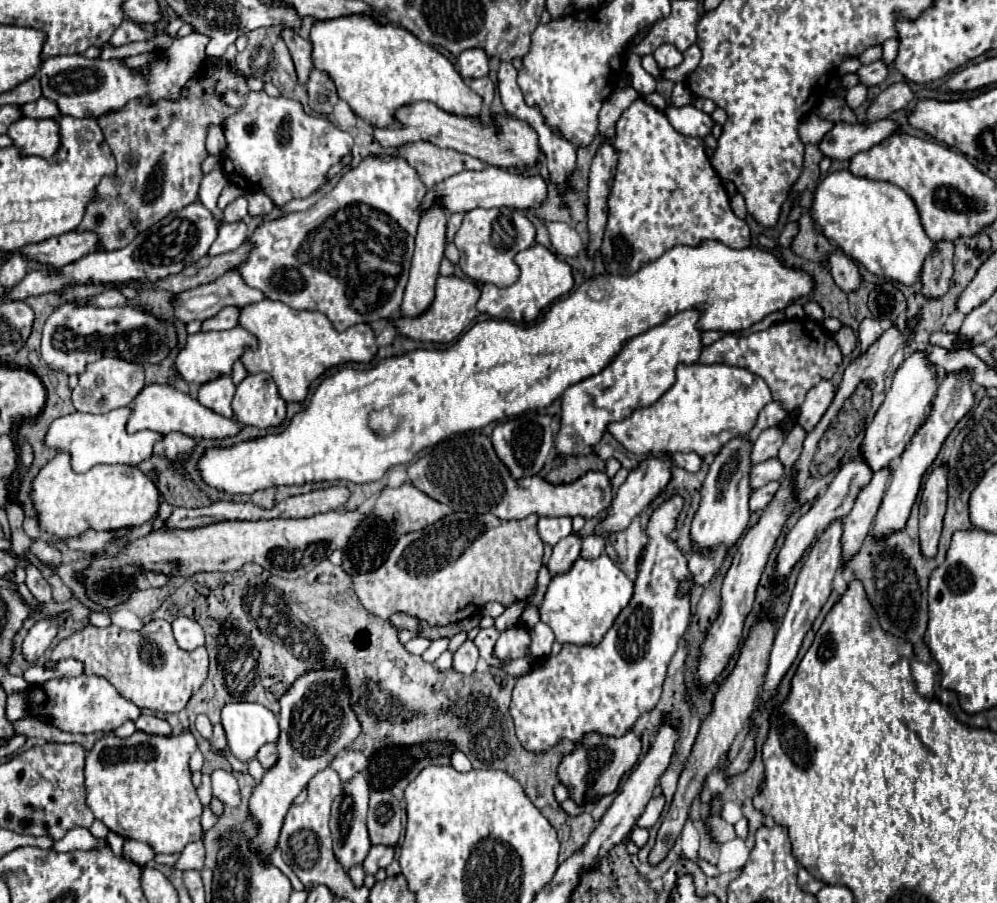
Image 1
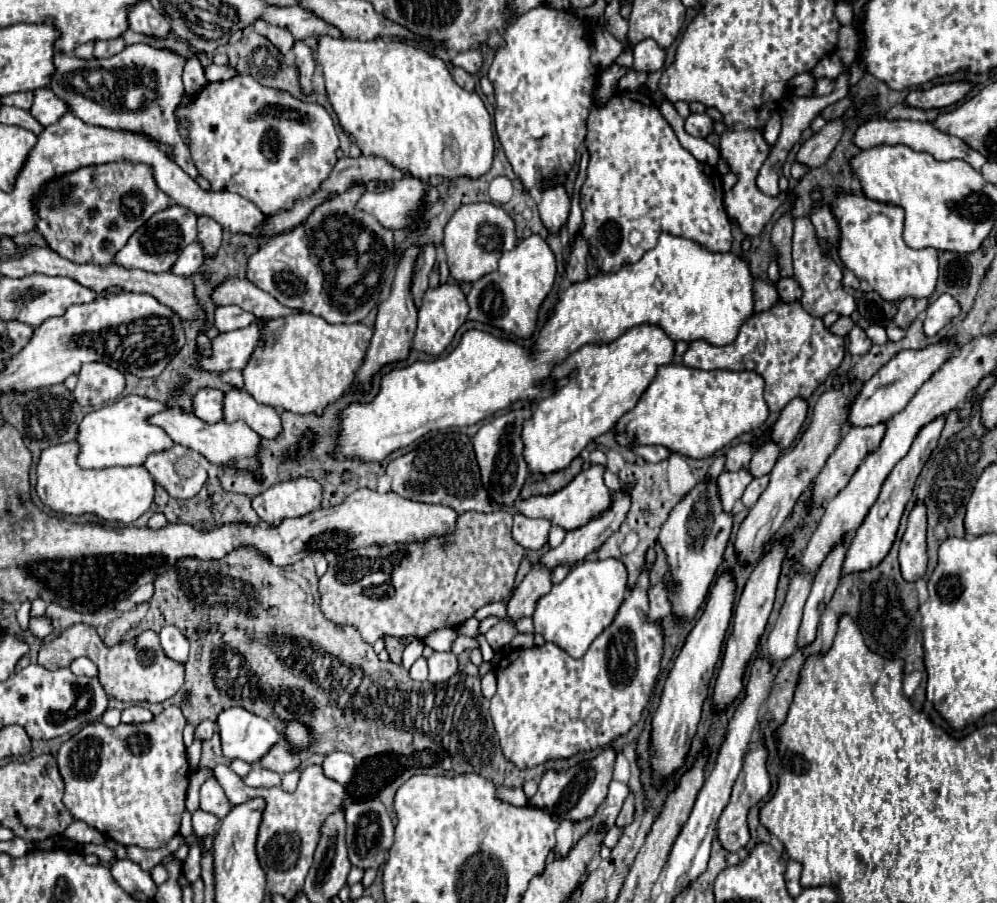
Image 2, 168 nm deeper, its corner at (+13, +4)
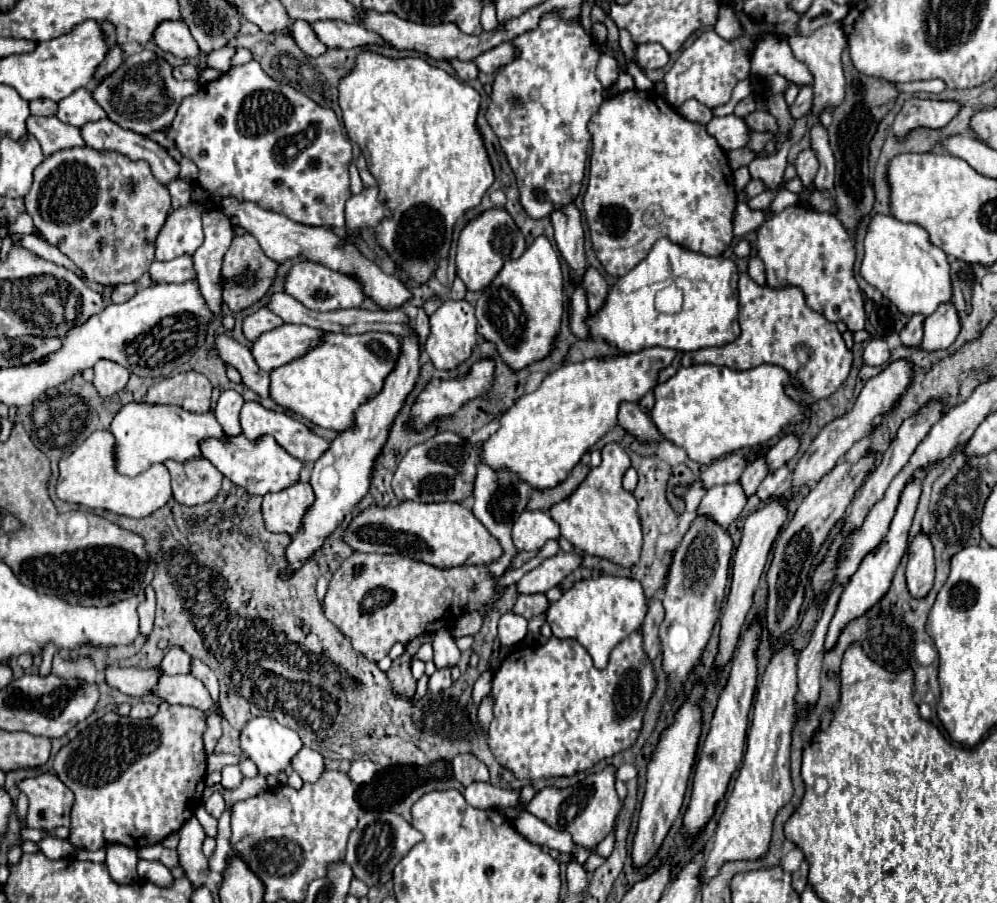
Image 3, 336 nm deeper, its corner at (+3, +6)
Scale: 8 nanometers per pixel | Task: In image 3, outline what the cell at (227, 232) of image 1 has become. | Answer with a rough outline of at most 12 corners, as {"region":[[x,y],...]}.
{"region":[[191,256],[155,260],[147,274],[151,284],[195,278]]}

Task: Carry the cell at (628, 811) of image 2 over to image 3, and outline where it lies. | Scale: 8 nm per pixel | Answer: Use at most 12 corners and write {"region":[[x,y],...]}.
{"region":[[615,768],[543,788],[525,810],[579,848],[615,826]]}

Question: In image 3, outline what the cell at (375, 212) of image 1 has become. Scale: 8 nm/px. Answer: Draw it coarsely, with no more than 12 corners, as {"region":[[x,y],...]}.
{"region":[[295,264],[285,292],[315,312],[359,308],[353,276]]}

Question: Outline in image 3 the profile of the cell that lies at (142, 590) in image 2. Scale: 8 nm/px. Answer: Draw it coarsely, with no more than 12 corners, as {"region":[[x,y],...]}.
{"region":[[145,588],[145,602],[137,608],[141,632],[149,636],[155,616],[155,592]]}

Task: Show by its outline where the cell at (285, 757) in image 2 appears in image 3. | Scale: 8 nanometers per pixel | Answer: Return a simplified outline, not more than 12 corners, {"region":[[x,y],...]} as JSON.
{"region":[[303,748],[291,766],[303,782],[325,772],[323,756]]}

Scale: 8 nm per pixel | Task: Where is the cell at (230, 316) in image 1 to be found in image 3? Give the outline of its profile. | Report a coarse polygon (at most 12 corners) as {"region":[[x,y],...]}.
{"region":[[269,308],[243,322],[243,334],[255,342],[285,322]]}

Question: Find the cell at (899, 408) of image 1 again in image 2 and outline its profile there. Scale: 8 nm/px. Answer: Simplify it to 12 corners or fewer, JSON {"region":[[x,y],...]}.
{"region":[[887,424],[851,426],[815,478],[813,502],[835,498],[879,448]]}

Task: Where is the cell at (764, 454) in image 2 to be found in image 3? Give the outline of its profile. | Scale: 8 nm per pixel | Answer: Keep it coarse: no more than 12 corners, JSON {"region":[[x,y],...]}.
{"region":[[765,458],[743,470],[739,484],[745,496],[753,496],[769,470]]}

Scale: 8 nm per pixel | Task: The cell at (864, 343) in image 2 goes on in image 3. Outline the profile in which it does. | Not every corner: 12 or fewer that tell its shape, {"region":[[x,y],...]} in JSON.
{"region":[[871,340],[863,352],[869,366],[881,366],[891,350],[885,340]]}

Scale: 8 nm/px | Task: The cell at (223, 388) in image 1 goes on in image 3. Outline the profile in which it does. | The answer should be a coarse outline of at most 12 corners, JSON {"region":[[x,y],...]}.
{"region":[[223,390],[215,418],[229,436],[239,436],[239,412],[245,404],[235,390]]}

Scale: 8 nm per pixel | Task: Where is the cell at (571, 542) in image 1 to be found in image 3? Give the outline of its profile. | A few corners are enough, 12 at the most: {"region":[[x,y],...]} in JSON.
{"region":[[545,594],[517,598],[513,612],[525,620],[543,614]]}

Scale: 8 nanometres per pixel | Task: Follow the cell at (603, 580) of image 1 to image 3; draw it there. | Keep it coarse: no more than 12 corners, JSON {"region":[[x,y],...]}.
{"region":[[597,576],[549,606],[557,638],[575,638],[603,670],[643,626],[637,580]]}

